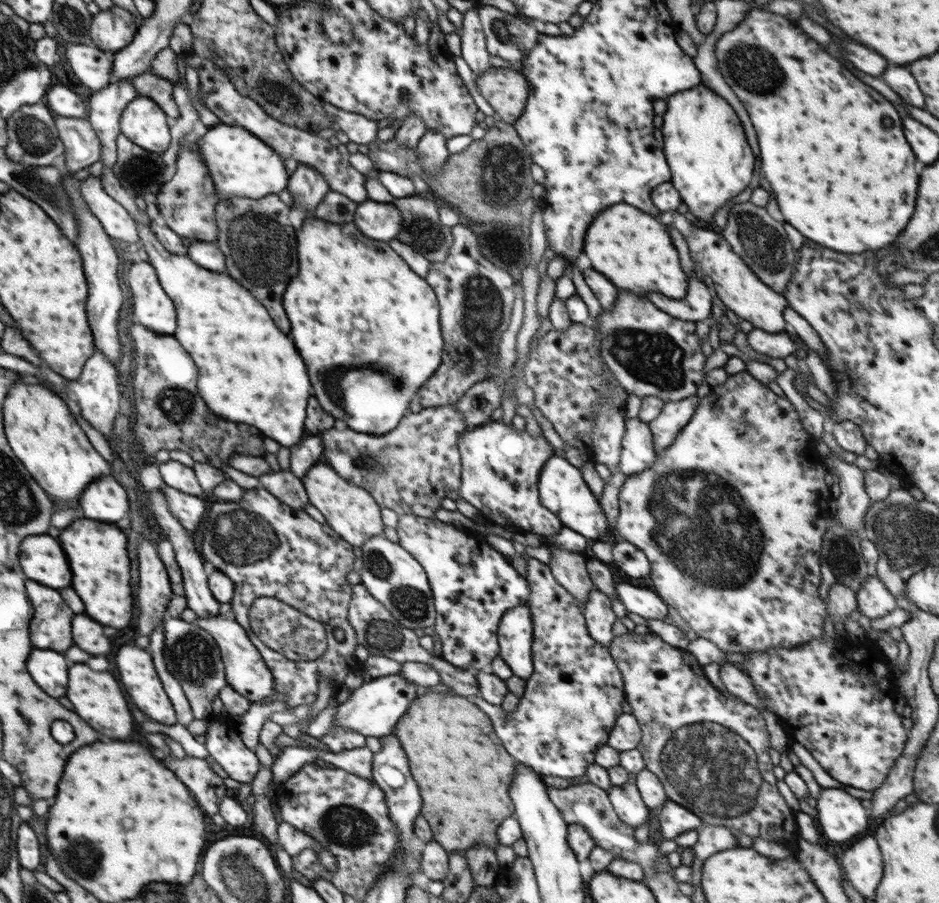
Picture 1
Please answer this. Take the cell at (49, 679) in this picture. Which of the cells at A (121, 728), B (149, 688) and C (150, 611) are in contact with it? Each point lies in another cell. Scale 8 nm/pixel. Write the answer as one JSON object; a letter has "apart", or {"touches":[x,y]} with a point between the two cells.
{"A":{"touches":[69,679]},"B":"apart","C":"apart"}

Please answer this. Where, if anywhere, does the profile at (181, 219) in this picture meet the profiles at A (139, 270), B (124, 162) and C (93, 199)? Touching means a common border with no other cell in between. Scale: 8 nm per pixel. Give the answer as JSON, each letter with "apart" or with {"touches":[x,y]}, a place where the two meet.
{"A":"apart","B":{"touches":[157,189]},"C":"apart"}

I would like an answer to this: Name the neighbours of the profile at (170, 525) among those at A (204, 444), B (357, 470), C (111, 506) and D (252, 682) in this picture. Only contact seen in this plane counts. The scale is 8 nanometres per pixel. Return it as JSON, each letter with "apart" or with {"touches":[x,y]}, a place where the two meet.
{"A":"apart","B":"apart","C":"apart","D":{"touches":[208,617]}}

